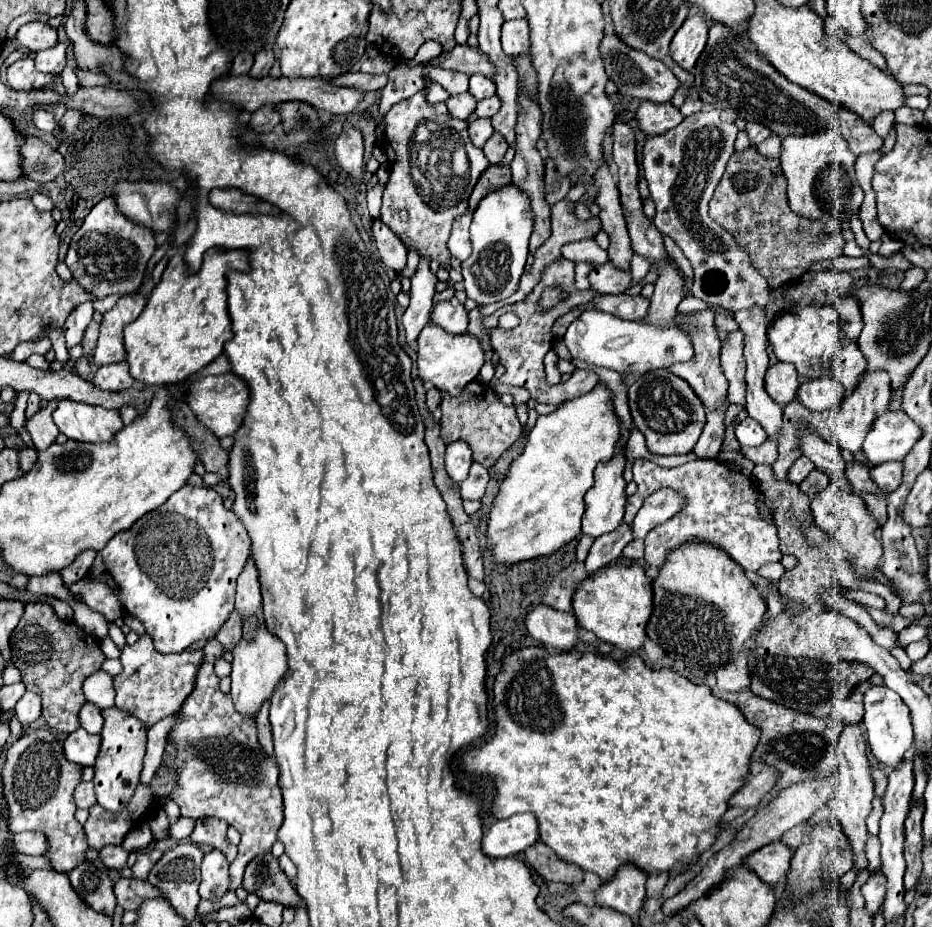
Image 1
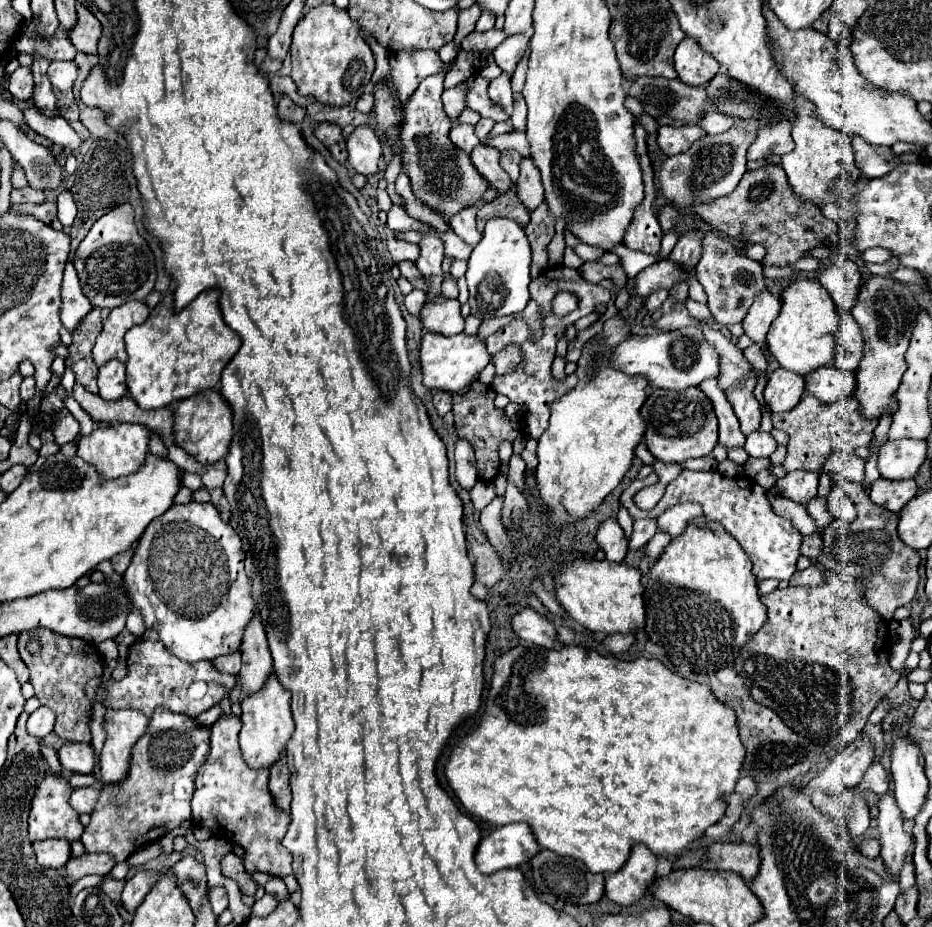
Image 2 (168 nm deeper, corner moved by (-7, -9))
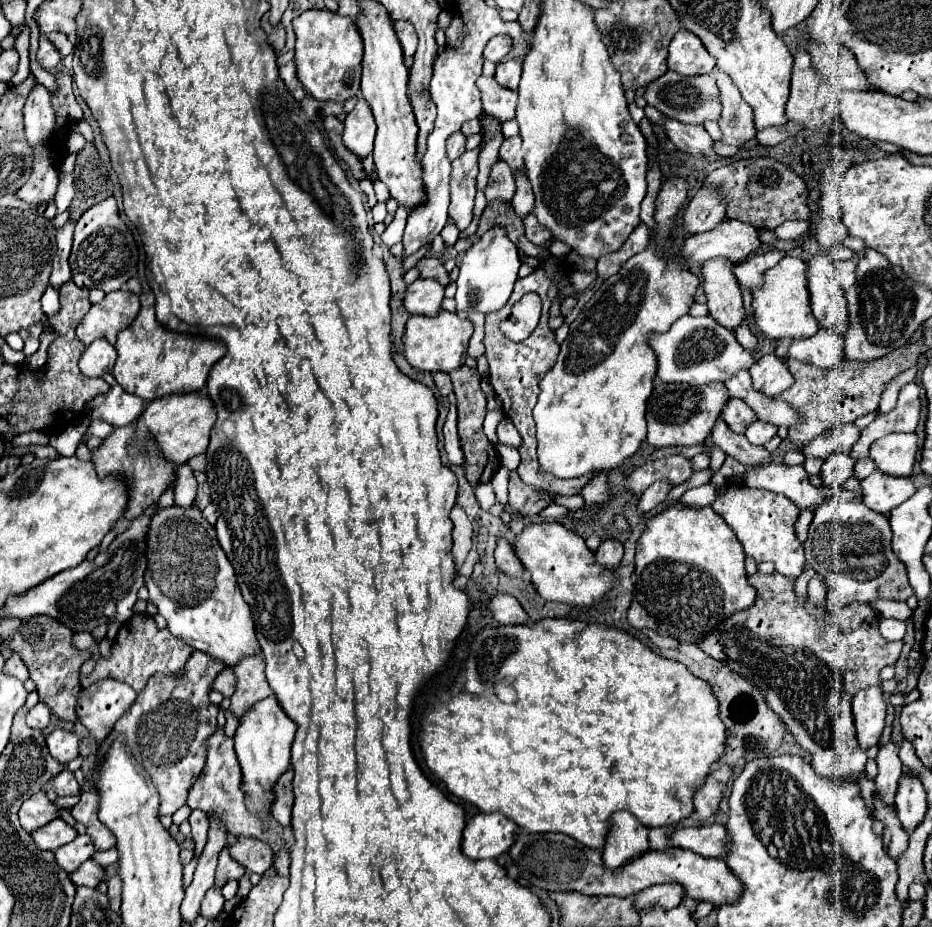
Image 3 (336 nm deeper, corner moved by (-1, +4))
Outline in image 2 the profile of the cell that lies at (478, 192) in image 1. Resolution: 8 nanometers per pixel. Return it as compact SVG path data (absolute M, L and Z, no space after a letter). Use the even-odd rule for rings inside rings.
M516 188L514 192L506 192L506 196L498 196L478 210L478 230L482 230L490 218L510 218L516 220L522 228L526 228L530 222L530 214L526 208L522 208L520 200L516 200Z

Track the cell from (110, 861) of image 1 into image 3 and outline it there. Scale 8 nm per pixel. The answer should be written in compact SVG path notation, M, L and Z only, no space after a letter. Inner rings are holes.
M78 835L72 843L66 843L56 851L56 863L64 871L72 873L80 867L80 863L90 859L94 853L96 853L96 847L94 847L92 839L88 835Z

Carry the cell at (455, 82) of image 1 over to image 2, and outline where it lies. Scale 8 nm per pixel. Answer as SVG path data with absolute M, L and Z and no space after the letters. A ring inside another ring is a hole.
M473 74L466 84L470 84L470 92L468 92L468 108L472 108L474 112L482 114L484 118L492 118L494 122L506 122L510 116L508 112L504 112L498 104L494 104L488 96L488 80L482 78L480 74Z

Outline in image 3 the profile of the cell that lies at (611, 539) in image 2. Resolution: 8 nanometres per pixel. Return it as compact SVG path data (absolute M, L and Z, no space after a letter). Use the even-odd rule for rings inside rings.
M606 539L596 549L596 561L604 567L618 567L624 555L624 547L618 539Z

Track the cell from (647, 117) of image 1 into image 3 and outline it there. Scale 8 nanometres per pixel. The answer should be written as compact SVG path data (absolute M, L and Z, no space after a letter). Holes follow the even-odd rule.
M666 119L664 121L664 131L666 137L676 145L676 149L684 151L684 153L704 153L708 157L712 157L712 137L708 135L708 131L702 125L684 125L680 121L674 119Z

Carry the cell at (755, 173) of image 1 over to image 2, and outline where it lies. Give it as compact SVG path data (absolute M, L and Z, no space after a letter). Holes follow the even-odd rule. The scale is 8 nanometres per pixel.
M772 164L760 170L746 172L732 194L702 202L694 208L694 212L704 222L712 224L714 228L726 232L740 242L764 244L768 252L764 266L788 266L802 258L806 250L820 246L826 236L838 232L836 222L824 218L818 206L814 206L812 202L802 202L794 194L786 180L786 172L782 172L782 166Z

